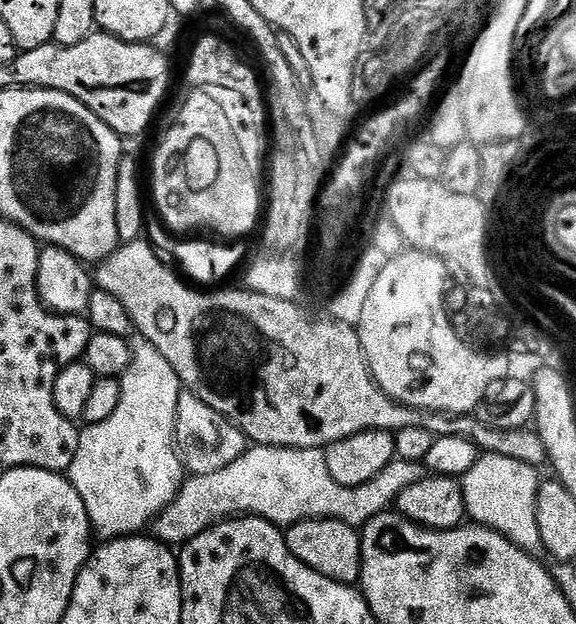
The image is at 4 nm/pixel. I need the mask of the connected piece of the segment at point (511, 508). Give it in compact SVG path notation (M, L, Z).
M482 453L476 467L461 477L466 516L475 525L484 525L488 529L495 529L521 549L534 551L542 544L540 539L540 523L536 523L536 503L538 502L538 487L540 484L539 470L528 463L520 463L520 459L508 459L499 453Z

